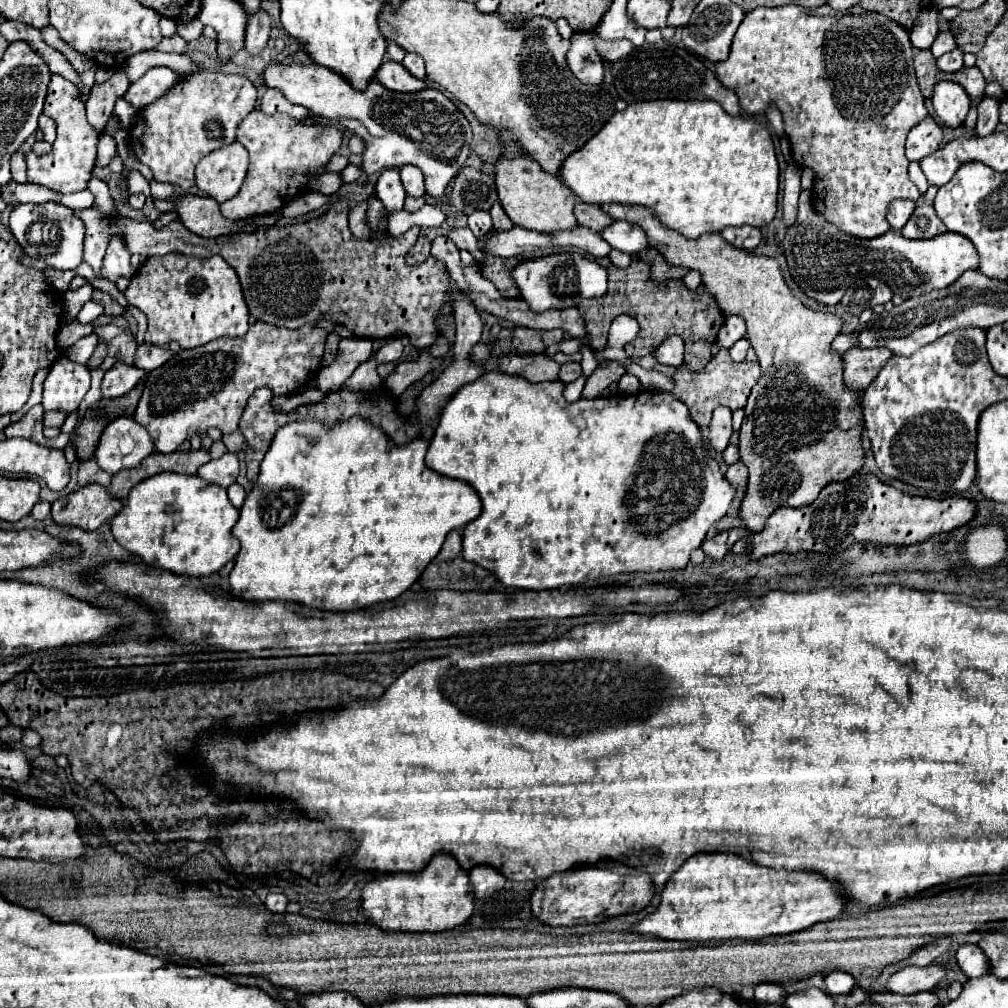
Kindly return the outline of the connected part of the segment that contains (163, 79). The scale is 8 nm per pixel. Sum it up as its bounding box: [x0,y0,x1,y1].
[125,67,181,107]

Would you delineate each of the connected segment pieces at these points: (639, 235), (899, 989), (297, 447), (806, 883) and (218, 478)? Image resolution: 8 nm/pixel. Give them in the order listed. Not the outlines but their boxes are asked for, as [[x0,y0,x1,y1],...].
[[601,221,647,255],[885,965,947,995],[229,415,481,611],[635,853,847,941],[197,453,239,487]]

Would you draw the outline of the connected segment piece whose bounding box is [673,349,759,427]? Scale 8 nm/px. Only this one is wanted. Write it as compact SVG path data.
M721 349L709 361L709 365L705 365L703 371L691 373L689 369L685 369L685 365L679 367L677 373L673 375L673 381L675 381L673 395L679 397L691 409L691 417L693 417L693 421L699 427L707 427L709 421L711 421L711 413L713 413L715 407L725 405L731 411L739 409L739 407L745 407L747 397L749 397L749 391L757 383L757 379L759 379L759 363L749 363L749 361L735 363L729 357L729 351L727 349Z

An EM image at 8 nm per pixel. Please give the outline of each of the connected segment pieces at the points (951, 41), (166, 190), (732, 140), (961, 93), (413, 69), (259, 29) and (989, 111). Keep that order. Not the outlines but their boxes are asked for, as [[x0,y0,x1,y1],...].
[[931,31,957,59],[151,179,175,199],[559,99,779,239],[933,81,969,127],[403,53,425,79],[245,9,271,53],[975,95,999,135]]

